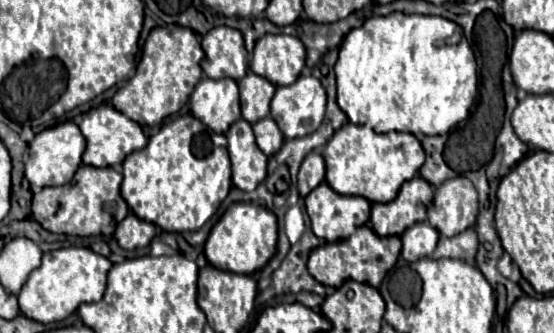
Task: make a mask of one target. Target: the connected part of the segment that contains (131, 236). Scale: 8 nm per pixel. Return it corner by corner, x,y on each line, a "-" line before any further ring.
128,214
114,232
116,242
120,244
120,248
124,250
134,250
134,248
144,248
150,244
150,240
154,238
156,228
140,218
136,218
134,214

